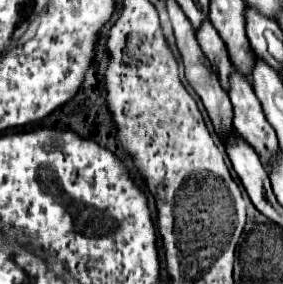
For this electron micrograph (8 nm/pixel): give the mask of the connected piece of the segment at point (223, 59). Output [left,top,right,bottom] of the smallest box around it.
[197,22,231,92]

